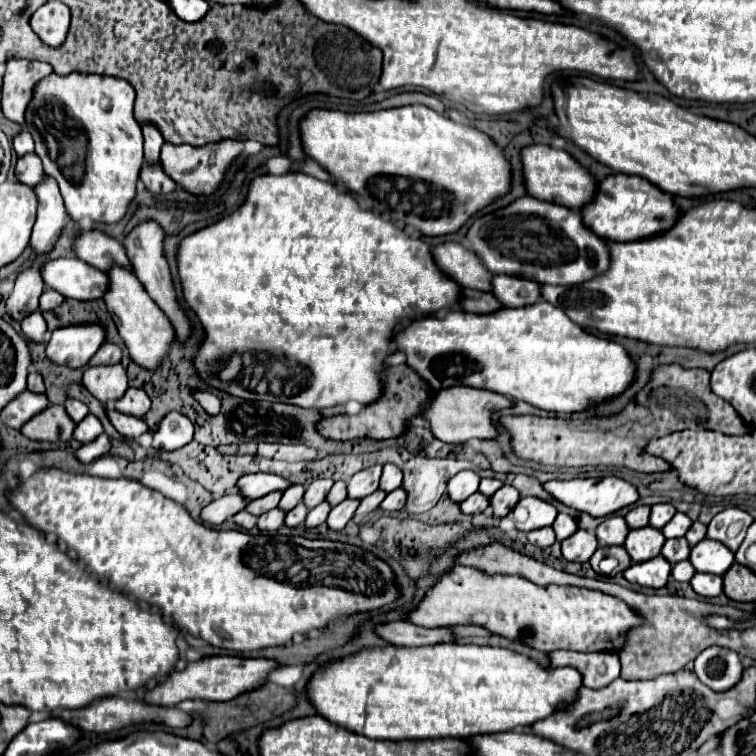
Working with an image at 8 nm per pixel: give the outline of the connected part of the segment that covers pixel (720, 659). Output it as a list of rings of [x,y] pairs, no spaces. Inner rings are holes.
[[[707,647],[695,659],[695,675],[713,691],[729,691],[743,675],[743,657],[727,647]]]

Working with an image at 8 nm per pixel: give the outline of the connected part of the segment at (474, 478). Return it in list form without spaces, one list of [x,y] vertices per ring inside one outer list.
[[[461,471],[461,473],[457,473],[455,477],[451,477],[451,479],[449,479],[449,485],[447,485],[447,493],[449,493],[451,501],[461,503],[461,501],[465,501],[469,495],[477,493],[479,481],[481,481],[481,477],[479,477],[475,471]]]

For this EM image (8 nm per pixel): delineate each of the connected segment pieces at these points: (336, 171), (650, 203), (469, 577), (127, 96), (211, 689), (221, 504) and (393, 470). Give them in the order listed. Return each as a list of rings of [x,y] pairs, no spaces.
[[[407,105],[407,107],[399,107],[399,109],[385,109],[385,111],[377,111],[377,113],[343,113],[343,111],[327,111],[327,109],[313,109],[309,111],[309,115],[301,121],[301,137],[303,137],[303,147],[305,153],[315,159],[317,163],[321,163],[331,177],[339,179],[351,193],[357,193],[363,197],[363,201],[367,201],[371,205],[371,211],[381,215],[383,219],[389,219],[393,223],[403,221],[409,227],[415,227],[417,231],[421,231],[423,235],[429,237],[439,237],[439,235],[451,235],[455,231],[459,231],[477,211],[485,209],[487,205],[491,205],[495,199],[507,195],[511,191],[511,163],[507,161],[503,149],[485,133],[465,125],[465,123],[455,123],[443,115],[439,115],[437,111],[425,107],[425,105]]]
[[[609,175],[599,183],[595,199],[583,207],[583,223],[603,239],[617,239],[617,243],[629,243],[629,239],[645,239],[645,235],[657,235],[657,231],[669,231],[677,223],[681,211],[673,197],[651,185],[637,175]]]
[[[457,565],[447,575],[443,575],[437,585],[425,595],[423,603],[409,615],[409,621],[423,627],[449,627],[449,625],[481,625],[489,631],[507,637],[517,639],[517,635],[529,627],[533,629],[533,635],[529,635],[527,643],[539,651],[555,651],[555,649],[571,649],[571,651],[611,651],[619,653],[625,647],[627,631],[643,625],[643,617],[633,613],[633,609],[607,593],[583,589],[583,587],[571,587],[571,585],[545,585],[537,587],[535,583],[529,583],[529,579],[519,575],[485,575],[485,571],[477,571],[473,567]]]
[[[71,73],[67,77],[45,77],[37,87],[33,101],[25,113],[27,131],[35,141],[35,153],[43,161],[43,169],[53,177],[65,199],[65,209],[73,221],[91,219],[95,223],[119,223],[129,203],[135,199],[135,187],[143,165],[143,133],[133,117],[133,87],[115,77]]]
[[[223,655],[223,657],[209,657],[203,661],[187,663],[183,671],[171,673],[163,679],[161,685],[151,689],[145,697],[147,703],[153,705],[177,705],[185,699],[203,699],[203,701],[231,701],[243,693],[255,691],[267,683],[271,671],[275,671],[279,663],[275,659],[245,659],[237,655]]]
[[[225,495],[221,499],[215,499],[213,503],[209,503],[203,509],[201,521],[209,523],[209,525],[221,525],[227,517],[245,509],[245,505],[247,505],[247,501],[243,495]]]
[[[385,465],[385,467],[383,467],[383,475],[381,475],[379,489],[383,489],[385,493],[389,493],[389,491],[393,491],[393,489],[399,489],[399,487],[401,487],[401,481],[403,481],[401,469],[395,467],[395,465]]]

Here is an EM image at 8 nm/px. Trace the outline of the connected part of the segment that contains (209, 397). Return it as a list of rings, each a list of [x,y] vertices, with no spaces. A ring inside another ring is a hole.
[[[191,389],[191,395],[205,409],[205,413],[219,415],[219,411],[221,411],[221,399],[217,395],[213,395],[209,391],[201,391],[201,389]]]

